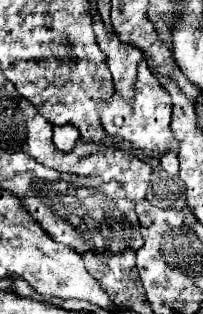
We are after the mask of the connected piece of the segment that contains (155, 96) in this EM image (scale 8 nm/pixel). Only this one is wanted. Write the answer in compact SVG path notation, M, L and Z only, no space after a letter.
M144 58L138 64L138 76L134 82L134 98L126 102L120 94L114 94L108 104L98 104L96 108L100 112L102 128L110 136L118 136L136 148L144 148L144 150L152 150L152 152L176 150L176 146L178 146L176 138L170 130L170 112L172 112L170 96L158 84L158 80L152 76L148 64L144 64Z

